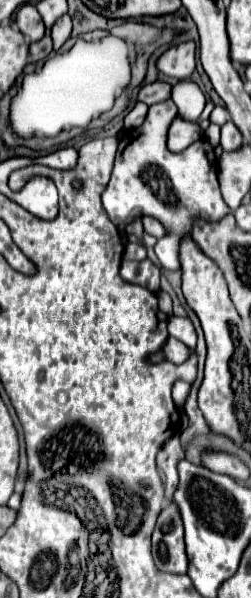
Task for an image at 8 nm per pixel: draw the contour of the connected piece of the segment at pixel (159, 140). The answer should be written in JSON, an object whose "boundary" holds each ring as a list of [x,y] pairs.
{"boundary":[[[172,100],[150,106],[144,124],[140,128],[128,130],[122,136],[112,178],[102,194],[104,210],[118,230],[124,230],[128,222],[140,216],[154,216],[168,228],[168,236],[160,238],[154,246],[162,268],[168,270],[180,268],[178,244],[180,238],[192,230],[194,218],[220,220],[230,212],[220,196],[214,146],[208,140],[196,140],[180,154],[174,154],[166,148],[166,134],[172,118],[176,116],[178,110]]]}

